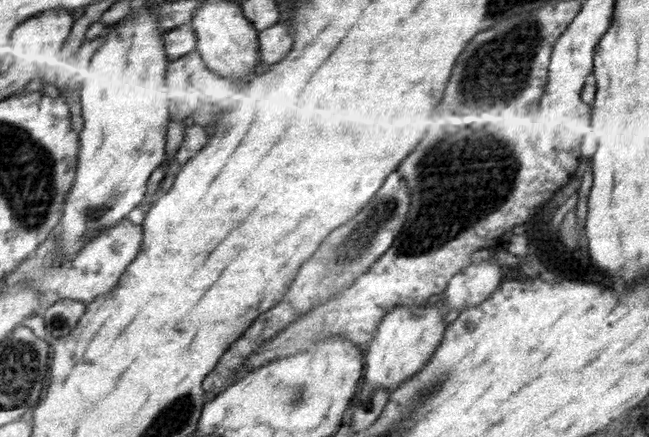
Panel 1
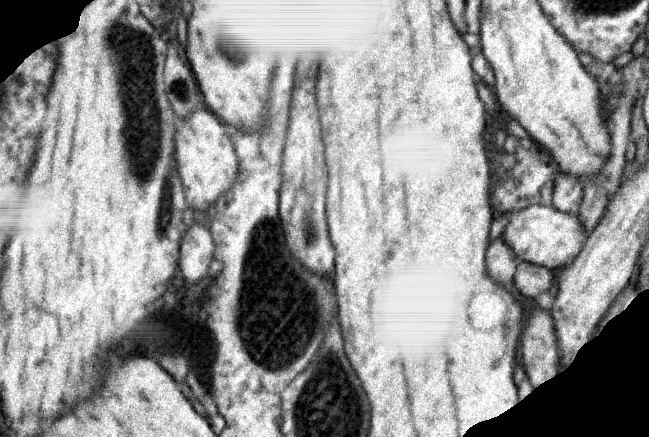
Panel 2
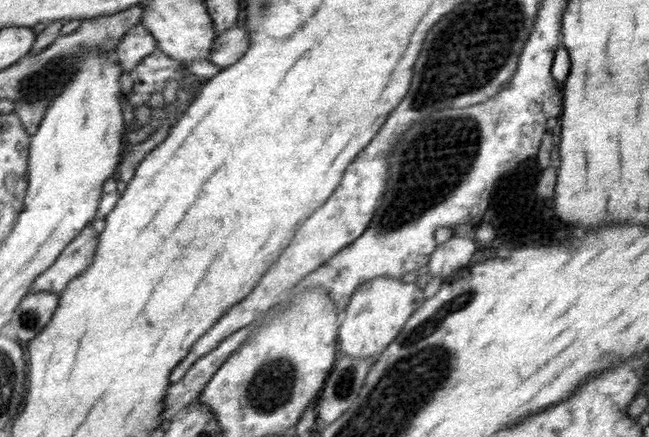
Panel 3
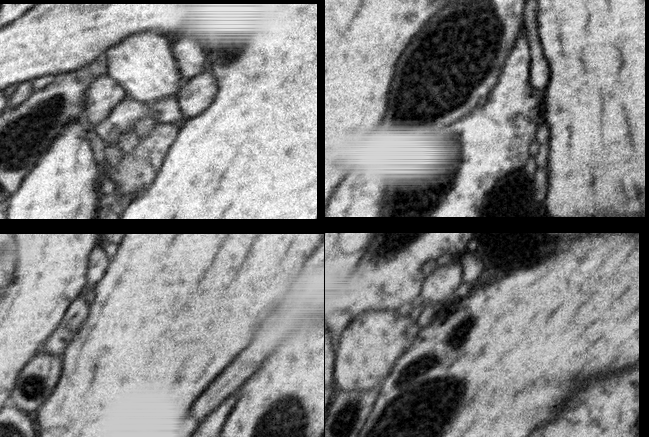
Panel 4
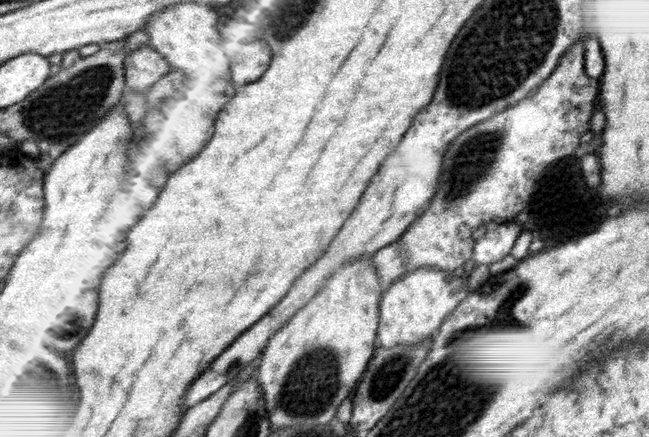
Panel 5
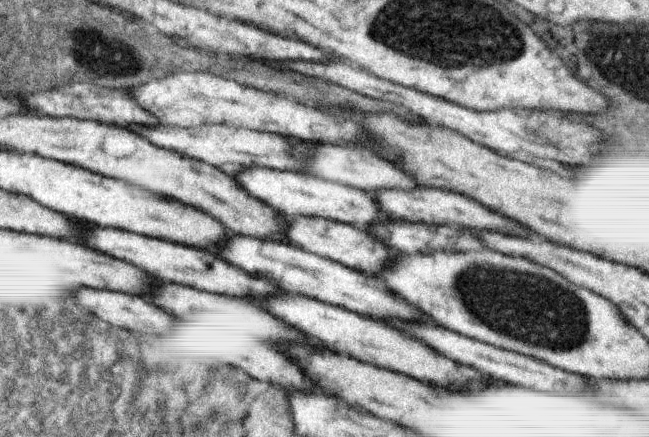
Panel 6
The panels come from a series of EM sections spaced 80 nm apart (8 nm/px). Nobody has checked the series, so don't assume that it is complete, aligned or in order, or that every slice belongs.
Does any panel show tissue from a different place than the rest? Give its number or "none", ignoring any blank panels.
6

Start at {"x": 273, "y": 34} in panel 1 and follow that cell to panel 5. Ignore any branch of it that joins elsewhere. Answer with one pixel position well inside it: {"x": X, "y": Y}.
{"x": 250, "y": 62}

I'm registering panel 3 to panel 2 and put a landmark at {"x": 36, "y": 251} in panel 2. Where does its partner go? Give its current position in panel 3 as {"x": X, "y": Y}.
{"x": 561, "y": 377}

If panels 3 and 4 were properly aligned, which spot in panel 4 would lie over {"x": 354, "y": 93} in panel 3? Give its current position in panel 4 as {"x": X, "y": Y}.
{"x": 335, "y": 120}

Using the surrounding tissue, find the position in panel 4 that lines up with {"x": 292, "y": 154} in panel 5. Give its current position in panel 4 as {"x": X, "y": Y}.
{"x": 240, "y": 186}

